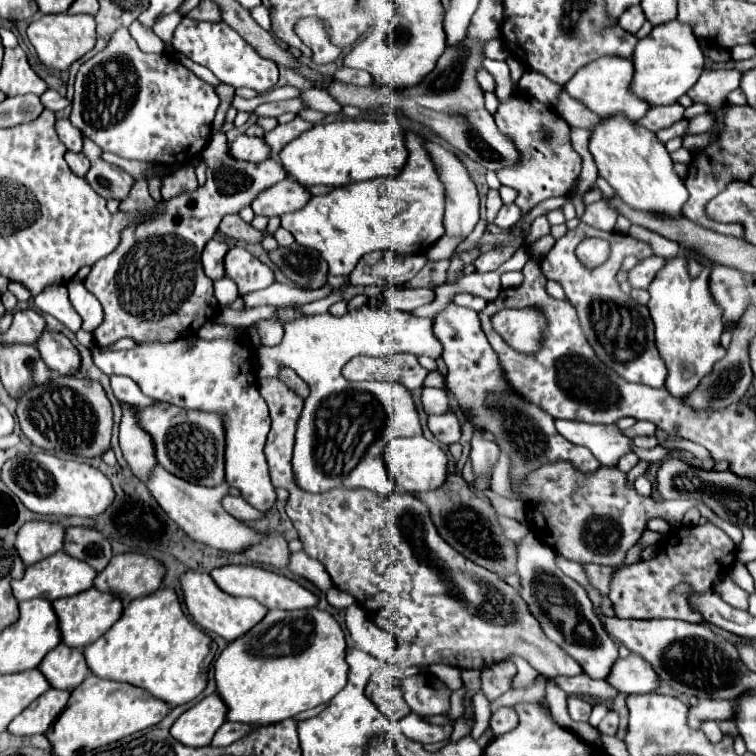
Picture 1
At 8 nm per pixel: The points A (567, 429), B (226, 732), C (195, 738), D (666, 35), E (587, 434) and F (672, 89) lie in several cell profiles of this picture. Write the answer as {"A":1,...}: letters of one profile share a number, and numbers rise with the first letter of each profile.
{"A":1,"B":2,"C":3,"D":4,"E":1,"F":4}

